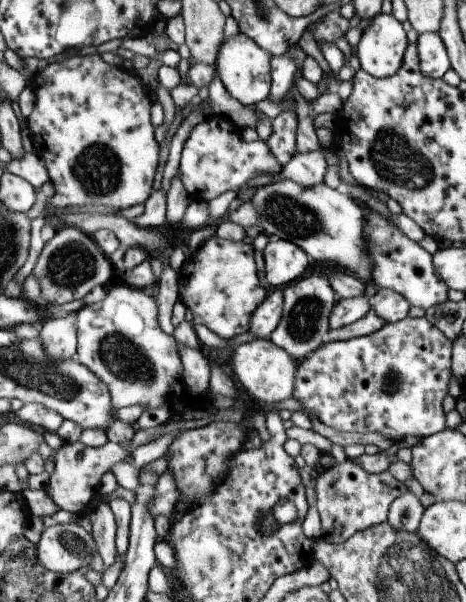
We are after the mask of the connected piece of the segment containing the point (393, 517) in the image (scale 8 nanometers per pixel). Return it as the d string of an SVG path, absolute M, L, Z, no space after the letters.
M406 491L393 499L388 508L386 521L395 531L415 532L419 527L424 507L413 493Z

